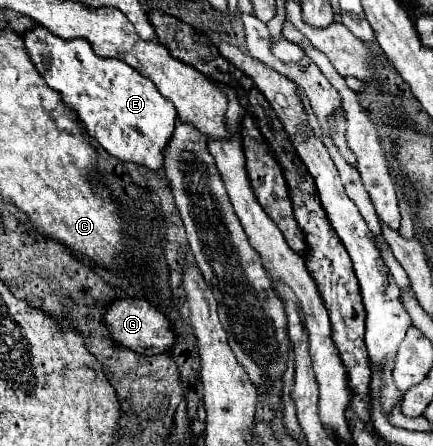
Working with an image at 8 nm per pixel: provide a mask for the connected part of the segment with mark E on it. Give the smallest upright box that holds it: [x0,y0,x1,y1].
[23,25,177,171]

